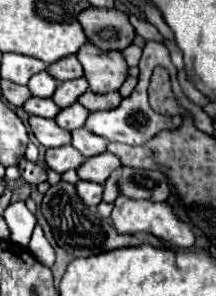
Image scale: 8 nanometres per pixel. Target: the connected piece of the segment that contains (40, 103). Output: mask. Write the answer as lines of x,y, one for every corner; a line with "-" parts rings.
31,96
23,104
23,110
27,114
35,114
35,116
43,116
43,118
55,118
61,108
51,98
35,98
35,96

